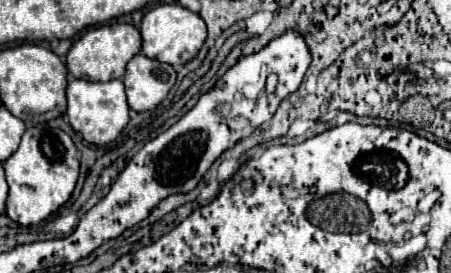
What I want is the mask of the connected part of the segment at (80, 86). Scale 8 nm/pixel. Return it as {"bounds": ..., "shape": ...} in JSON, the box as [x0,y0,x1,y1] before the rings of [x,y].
{"bounds":[67,79,129,145],"shape":[[[71,79],[67,85],[67,117],[75,131],[83,135],[87,143],[107,145],[115,141],[129,123],[129,105],[121,81],[85,81]]]}

